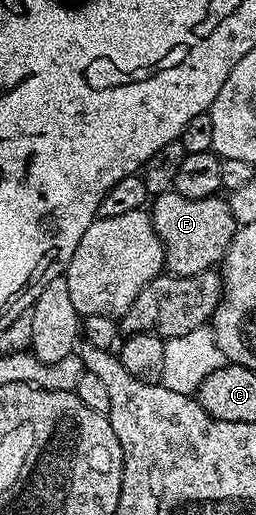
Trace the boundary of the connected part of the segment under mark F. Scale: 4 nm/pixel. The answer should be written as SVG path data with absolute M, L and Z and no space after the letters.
M171 188L163 194L153 195L148 213L155 231L163 244L165 269L187 278L205 270L214 270L228 252L239 225L230 215L230 204L225 197L188 200Z

